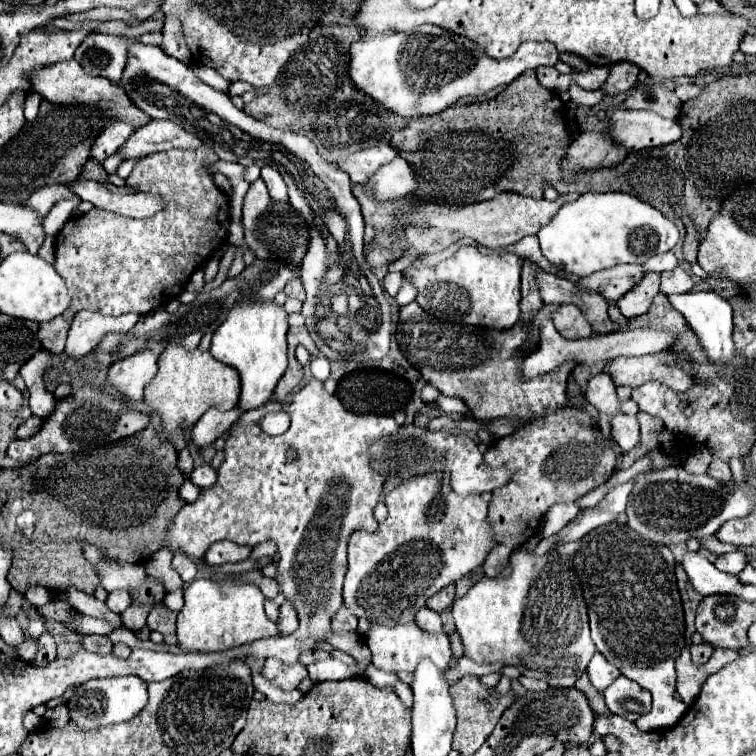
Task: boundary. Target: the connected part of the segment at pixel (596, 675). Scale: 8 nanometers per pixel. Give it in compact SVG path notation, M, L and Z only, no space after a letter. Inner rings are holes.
M595 652L595 656L591 658L591 662L587 666L587 672L589 672L591 684L599 692L603 692L603 688L607 688L613 680L617 680L621 676L619 668L615 668L611 662L607 662L599 652Z

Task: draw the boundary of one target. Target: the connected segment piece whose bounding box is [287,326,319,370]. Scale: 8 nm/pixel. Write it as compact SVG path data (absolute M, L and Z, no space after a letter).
M305 326L289 328L289 332L287 332L287 344L289 344L289 364L291 364L289 370L293 370L293 350L295 350L299 344L303 344L311 354L317 354L317 352L319 352L319 350L315 348L315 342L311 340L311 336L309 336L309 332L307 332Z

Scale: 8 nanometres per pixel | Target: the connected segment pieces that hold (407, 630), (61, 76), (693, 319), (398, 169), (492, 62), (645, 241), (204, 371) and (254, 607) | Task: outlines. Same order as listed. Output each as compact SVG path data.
M411 622L411 624L395 624L395 626L371 624L371 628L369 628L367 636L365 636L365 644L373 652L373 664L379 670L385 670L385 672L391 672L391 674L397 674L401 670L415 672L421 658L435 660L439 670L447 670L447 664L451 660L449 638L445 634L427 634L415 622Z
M75 60L53 64L53 66L41 68L39 72L35 70L31 74L31 84L33 84L33 90L37 94L41 94L45 100L51 100L51 104L75 104L75 106L81 104L81 106L103 108L103 112L107 112L107 116L111 116L111 120L131 120L131 124L135 124L137 128L141 128L143 124L149 124L153 120L143 110L139 110L135 104L131 104L127 94L117 84L109 82L107 78L85 74L85 70L79 64L75 64Z
M687 292L687 294L679 294L679 296L669 296L669 302L673 308L677 308L687 318L691 328L697 332L701 346L705 348L711 362L725 366L725 362L733 360L733 356L735 356L735 344L731 338L733 310L725 298L721 298L715 292Z
M399 156L393 162L381 166L377 174L373 174L371 180L365 184L365 188L371 188L375 196L383 202L383 200L397 200L413 192L415 184L419 184L419 180L415 180L415 174L411 172L407 160Z
M421 26L415 32L383 34L351 44L349 76L355 88L369 94L389 112L403 118L419 118L443 112L465 96L483 96L495 86L513 82L529 68L555 66L559 52L551 42L523 42L511 58L489 58L475 42L437 26Z
M587 192L587 194L581 194L575 202L563 204L557 216L551 220L551 224L547 224L545 228L537 232L537 238L539 238L543 256L551 264L577 276L589 276L597 270L613 268L617 264L643 264L649 256L673 250L673 246L679 240L679 228L669 218L665 218L657 208L649 206L647 202L641 202L639 198L633 198L631 194Z
M169 344L159 356L159 370L151 384L145 388L145 404L151 408L155 416L161 418L161 426L165 432L181 430L183 426L193 426L207 408L231 410L239 402L241 382L235 368L221 364L209 352L185 350L177 344Z
M229 578L225 582L193 580L185 590L185 606L177 616L177 646L185 652L221 652L261 638L277 636L275 622L265 616L263 592L245 582Z

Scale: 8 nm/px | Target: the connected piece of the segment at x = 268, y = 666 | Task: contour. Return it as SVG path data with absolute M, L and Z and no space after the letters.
M269 658L269 660L265 660L263 676L271 684L275 684L281 690L289 692L289 690L295 690L301 684L301 680L305 680L309 674L307 674L307 668L303 664L299 664L299 662L289 666L289 664L283 664L283 662L275 660L275 658Z

